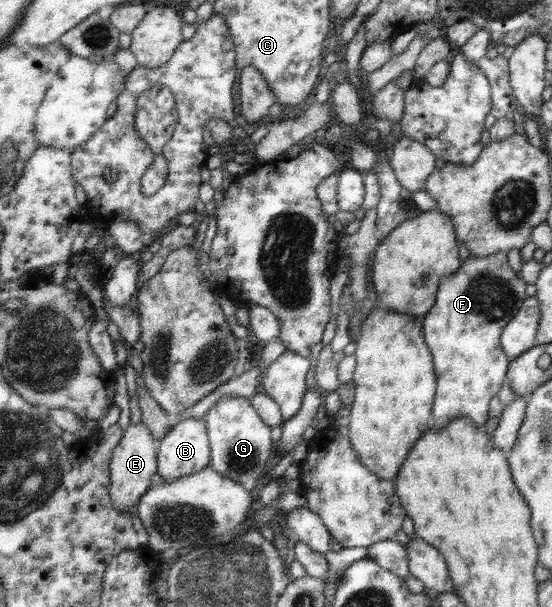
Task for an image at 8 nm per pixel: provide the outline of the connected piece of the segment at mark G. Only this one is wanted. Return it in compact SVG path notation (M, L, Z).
M223 395L209 411L206 421L213 451L213 461L209 467L249 486L270 471L277 456L277 447L273 446L273 426L261 417L250 399Z

